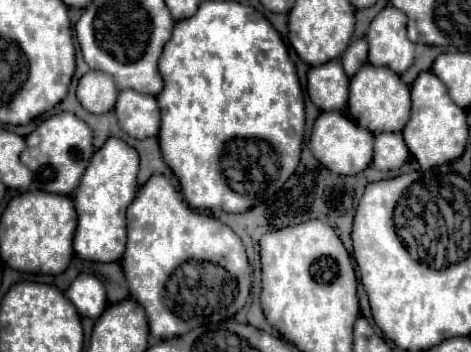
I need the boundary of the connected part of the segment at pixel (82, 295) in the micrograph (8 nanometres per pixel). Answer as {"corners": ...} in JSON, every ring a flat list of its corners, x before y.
{"corners":[[89,274,77,276,65,294,75,304,77,312,87,318,97,320,103,314,103,310,107,308,105,286,95,276,89,276]]}

